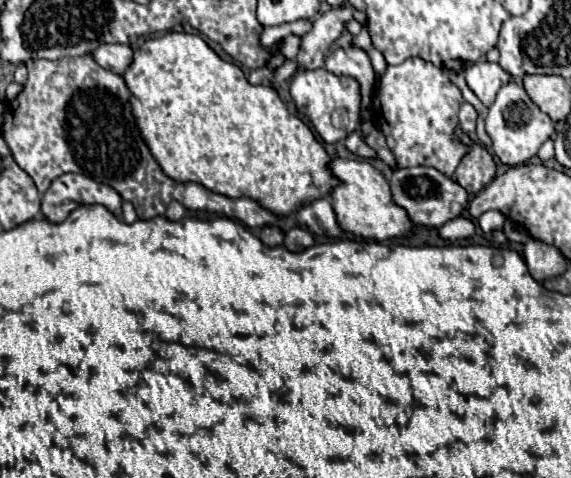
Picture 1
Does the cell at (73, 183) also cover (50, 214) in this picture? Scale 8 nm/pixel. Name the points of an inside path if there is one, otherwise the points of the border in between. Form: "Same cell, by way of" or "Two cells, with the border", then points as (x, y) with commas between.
Same cell, by way of (65, 195), (45, 205)

